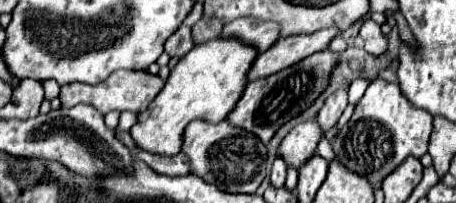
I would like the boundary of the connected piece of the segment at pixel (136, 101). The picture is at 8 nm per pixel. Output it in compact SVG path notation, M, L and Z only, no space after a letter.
M115 71L109 75L109 79L97 83L97 85L85 85L85 83L67 83L61 87L61 105L63 107L75 107L77 103L87 103L93 105L99 113L109 113L109 111L143 111L151 99L161 91L163 79L159 75L151 75L149 71Z

